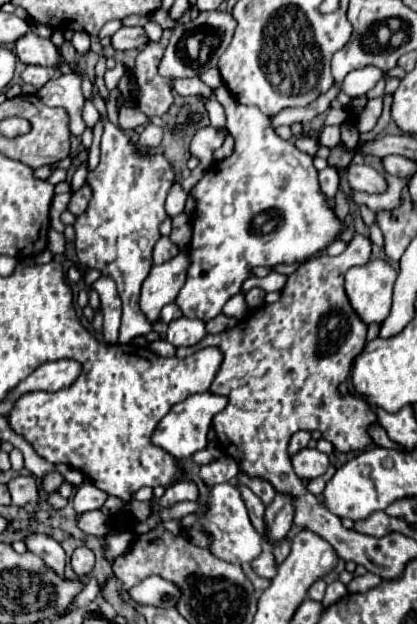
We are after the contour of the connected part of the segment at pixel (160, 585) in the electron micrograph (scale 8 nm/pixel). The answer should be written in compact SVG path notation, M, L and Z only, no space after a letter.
M153 576L153 578L145 578L137 586L133 586L129 590L129 596L139 604L153 604L159 608L169 608L169 606L175 606L175 602L179 598L179 590L175 584L171 584L159 576Z

